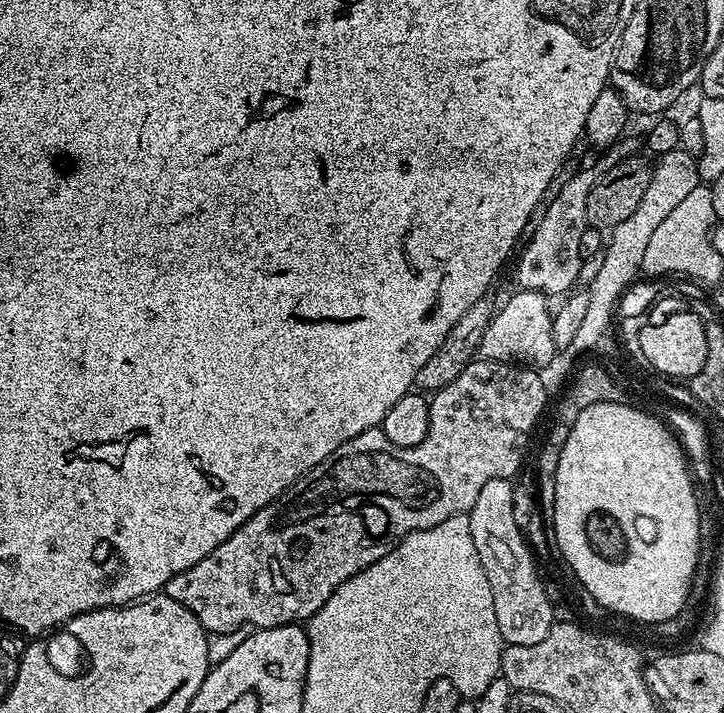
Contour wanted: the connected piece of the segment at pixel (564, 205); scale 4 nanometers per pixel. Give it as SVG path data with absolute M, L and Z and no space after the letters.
M630 136L621 137L608 149L605 149L592 168L584 168L570 177L545 205L542 222L536 224L535 233L525 243L525 250L520 258L516 272L517 284L523 291L541 292L547 296L565 295L578 282L581 269L581 238L583 231L589 227L586 216L586 200L590 190L595 186L599 176L610 171L621 161L633 157L642 144Z

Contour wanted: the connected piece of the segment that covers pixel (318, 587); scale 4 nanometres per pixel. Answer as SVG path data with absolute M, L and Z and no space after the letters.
M483 358L472 360L470 366L466 366L466 370L462 370L462 374L458 374L458 378L454 378L454 382L450 382L450 386L440 389L429 399L430 430L426 439L418 442L418 446L410 446L409 448L394 446L394 442L390 442L390 438L386 438L384 429L380 426L350 438L350 442L338 446L338 450L334 450L334 454L330 454L330 458L318 462L318 466L314 466L314 470L306 473L297 484L290 486L274 502L270 502L270 506L262 506L262 510L258 510L258 514L254 514L245 524L238 526L238 530L234 530L234 534L230 534L230 538L226 538L226 542L219 544L213 552L206 554L206 558L202 558L202 562L194 562L194 566L190 566L190 570L182 570L178 574L174 574L174 578L170 578L170 582L164 584L163 595L174 598L174 602L182 602L182 606L186 606L186 610L190 610L194 614L194 618L198 618L198 622L202 622L204 631L209 634L232 632L244 624L250 624L253 629L258 629L307 622L324 605L326 598L330 598L330 594L334 594L334 590L338 590L338 586L342 586L342 582L354 578L354 574L366 570L366 566L378 562L378 558L386 558L386 554L390 554L390 550L394 550L401 540L405 540L407 536L418 530L438 526L438 522L446 522L446 518L462 516L471 512L474 502L478 502L478 494L482 491L482 486L486 486L486 482L512 480L515 477L515 472L524 464L524 455L528 452L528 439L532 436L532 427L539 422L540 415L544 412L544 403L548 400L548 392L544 389L544 380L540 376L543 375L537 369L526 368L519 364L503 364L497 360Z

